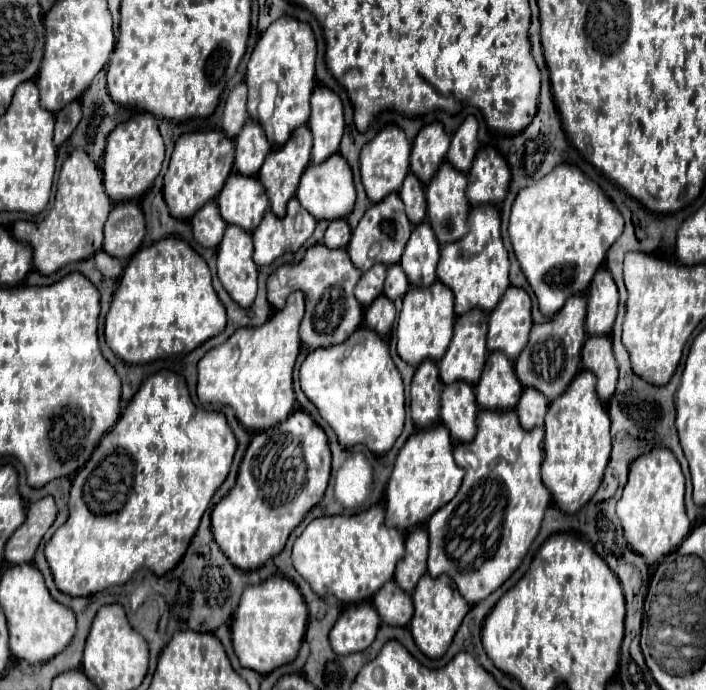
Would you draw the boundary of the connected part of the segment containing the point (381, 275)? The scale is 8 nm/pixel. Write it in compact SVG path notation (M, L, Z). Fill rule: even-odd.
M376 264L370 270L366 270L360 278L360 282L356 284L356 300L362 306L370 306L372 298L378 298L382 294L382 286L384 286L384 278L386 278L386 266Z

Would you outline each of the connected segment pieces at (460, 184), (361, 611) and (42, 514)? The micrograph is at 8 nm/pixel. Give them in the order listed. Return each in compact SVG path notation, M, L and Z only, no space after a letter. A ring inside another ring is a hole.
M444 162L440 166L440 170L436 172L436 176L432 178L432 182L426 186L426 202L428 202L428 206L426 206L428 222L440 244L448 244L448 242L456 242L456 240L464 238L464 234L468 232L466 218L468 218L468 210L470 210L470 204L466 200L466 174L462 174L460 170L452 168L448 162Z
M370 602L346 606L330 632L330 646L334 654L348 656L364 652L374 642L378 626L380 618Z
M46 496L34 504L28 506L28 516L24 526L16 530L16 534L8 540L8 546L4 550L4 558L8 564L24 564L32 562L36 548L48 528L54 524L58 514L56 502L52 496Z

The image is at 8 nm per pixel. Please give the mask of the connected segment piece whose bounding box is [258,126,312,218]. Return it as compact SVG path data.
M300 126L292 132L290 140L278 148L278 150L272 150L268 154L268 158L264 160L260 172L258 172L258 178L262 182L262 186L266 188L266 196L270 200L270 208L276 216L282 218L282 214L286 212L286 204L288 200L296 194L298 190L298 184L300 184L300 176L302 172L308 168L310 164L310 150L312 150L312 132L308 130L308 126Z

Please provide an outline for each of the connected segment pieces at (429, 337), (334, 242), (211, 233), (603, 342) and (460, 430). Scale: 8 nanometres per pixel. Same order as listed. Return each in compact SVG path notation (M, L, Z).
M436 282L430 288L416 288L412 286L404 296L404 306L398 320L398 356L410 364L420 366L424 358L440 360L446 354L446 348L452 340L452 326L456 314L452 310L452 290L448 286Z
M332 220L328 230L326 230L326 236L324 236L324 244L332 250L336 248L346 248L348 242L350 242L350 226L346 220Z
M216 202L204 204L194 218L190 220L194 240L204 248L216 248L220 244L220 238L226 230L226 222L220 218L220 212L216 210Z
M590 336L582 350L582 366L596 376L596 392L602 402L606 402L618 382L618 366L612 354L612 342L608 336Z
M456 382L452 386L444 386L442 400L440 400L440 420L448 426L454 442L472 442L472 434L476 434L476 396L468 382Z

